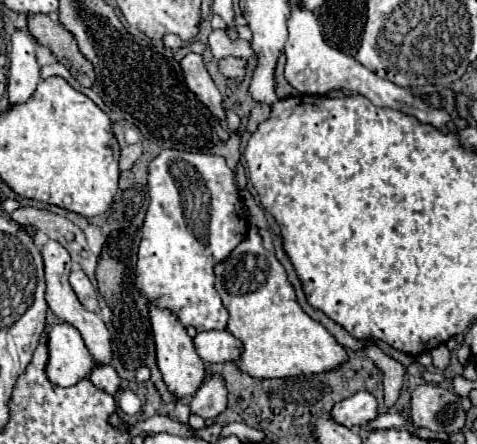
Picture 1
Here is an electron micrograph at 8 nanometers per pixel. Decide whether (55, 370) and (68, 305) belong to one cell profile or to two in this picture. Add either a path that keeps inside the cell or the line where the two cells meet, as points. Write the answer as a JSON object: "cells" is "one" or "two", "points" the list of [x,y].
{"cells":"two","points":[[62,321],[70,324],[80,333],[95,363]]}

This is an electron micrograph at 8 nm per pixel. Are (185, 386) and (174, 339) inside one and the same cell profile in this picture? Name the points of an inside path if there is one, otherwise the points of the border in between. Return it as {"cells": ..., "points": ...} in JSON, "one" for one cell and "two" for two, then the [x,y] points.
{"cells":"one","points":[[182,386]]}

